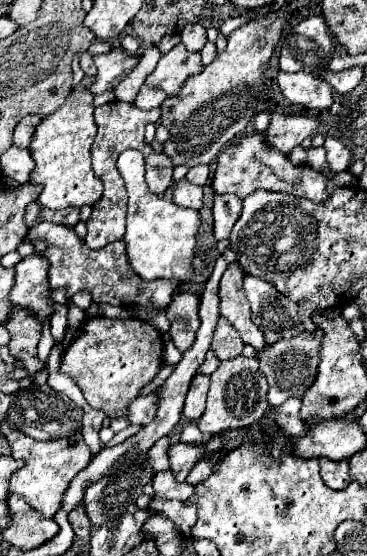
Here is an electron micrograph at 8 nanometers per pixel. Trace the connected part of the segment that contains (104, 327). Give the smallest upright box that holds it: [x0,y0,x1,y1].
[60,316,162,418]

